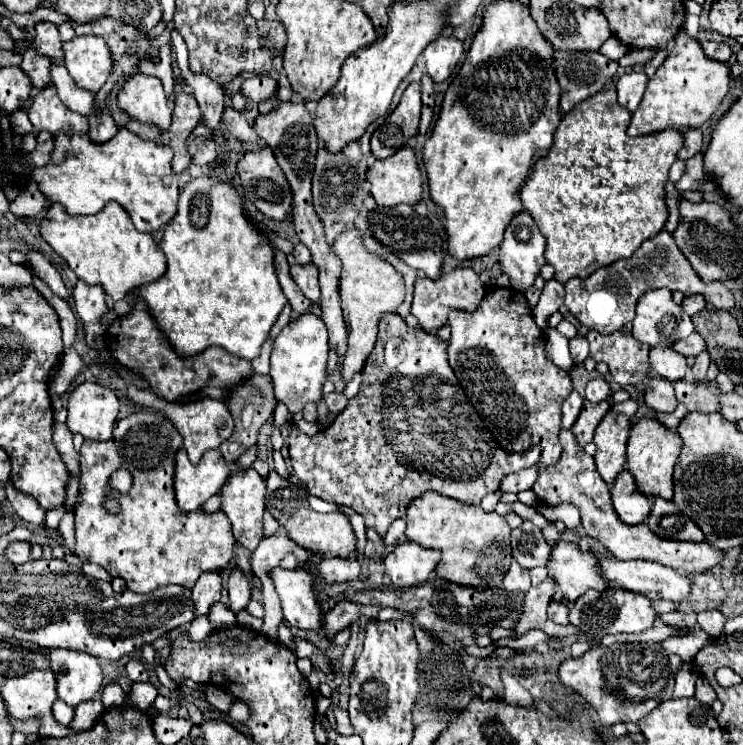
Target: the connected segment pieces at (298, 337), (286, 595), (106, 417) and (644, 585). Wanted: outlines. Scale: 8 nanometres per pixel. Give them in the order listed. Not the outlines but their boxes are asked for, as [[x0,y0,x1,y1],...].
[[270,314,328,414],[268,566,322,630],[66,382,120,440],[598,558,690,600]]

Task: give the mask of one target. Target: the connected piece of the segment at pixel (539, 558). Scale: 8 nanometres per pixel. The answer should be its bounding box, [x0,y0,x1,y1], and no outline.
[512,520,550,568]

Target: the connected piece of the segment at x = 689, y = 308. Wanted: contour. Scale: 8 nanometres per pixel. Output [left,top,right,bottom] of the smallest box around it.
[682,294,706,316]

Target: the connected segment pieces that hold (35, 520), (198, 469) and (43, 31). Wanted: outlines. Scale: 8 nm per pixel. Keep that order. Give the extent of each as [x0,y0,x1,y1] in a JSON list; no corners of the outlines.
[[6,482,46,526],[174,448,230,512],[32,22,64,60]]

